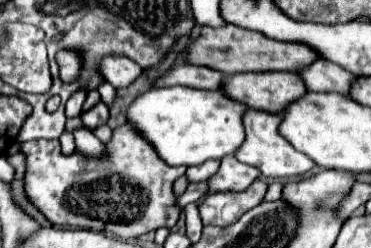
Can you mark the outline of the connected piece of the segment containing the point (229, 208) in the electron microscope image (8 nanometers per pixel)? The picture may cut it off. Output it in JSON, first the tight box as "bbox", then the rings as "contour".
{"bbox":[200,180,266,226],"contour":[[[254,180],[244,192],[216,192],[208,194],[208,198],[200,204],[202,224],[212,226],[230,226],[244,212],[258,206],[266,194],[266,184],[262,180]]]}

